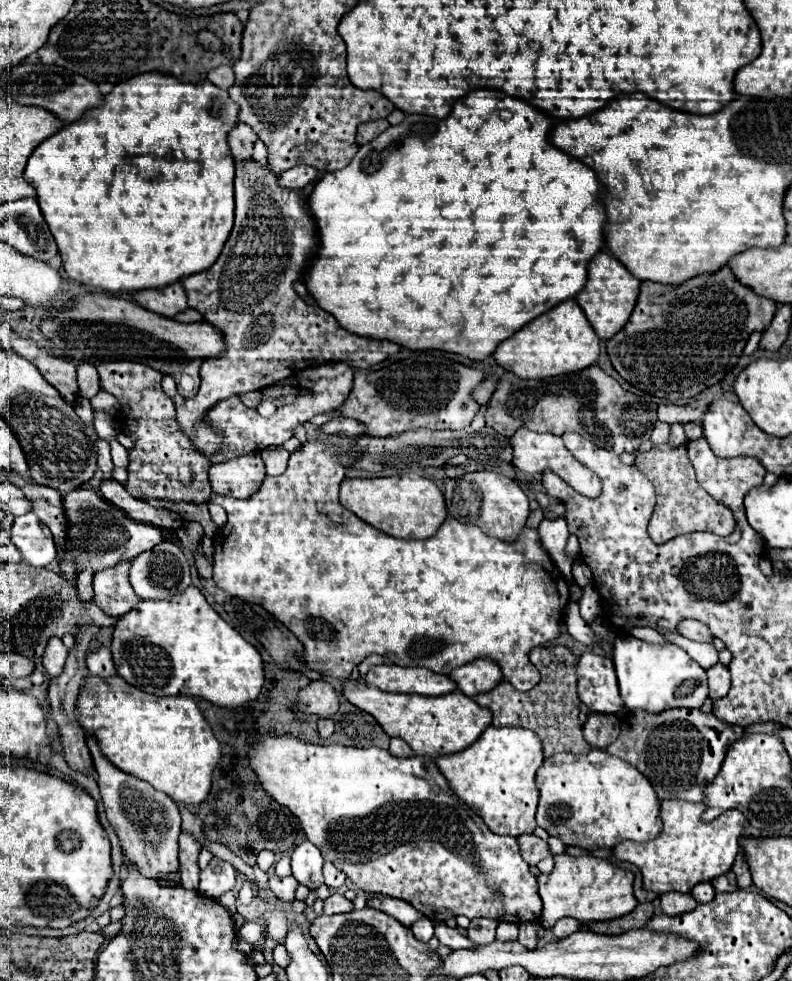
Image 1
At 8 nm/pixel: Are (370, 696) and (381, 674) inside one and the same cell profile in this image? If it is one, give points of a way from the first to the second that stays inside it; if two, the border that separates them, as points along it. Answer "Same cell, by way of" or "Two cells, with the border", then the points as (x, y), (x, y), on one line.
Two cells, with the border (363, 680), (366, 685), (377, 687), (382, 691), (387, 691), (390, 693), (418, 694), (437, 697), (457, 690)

